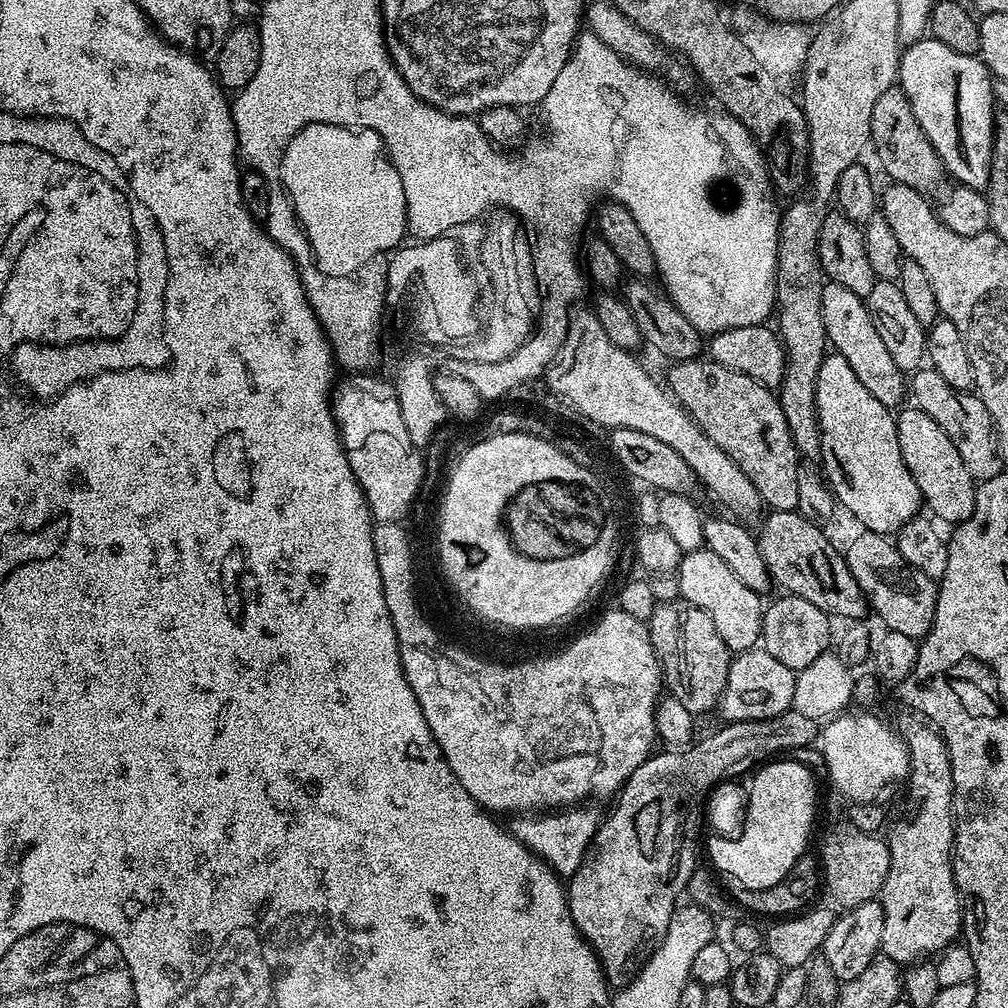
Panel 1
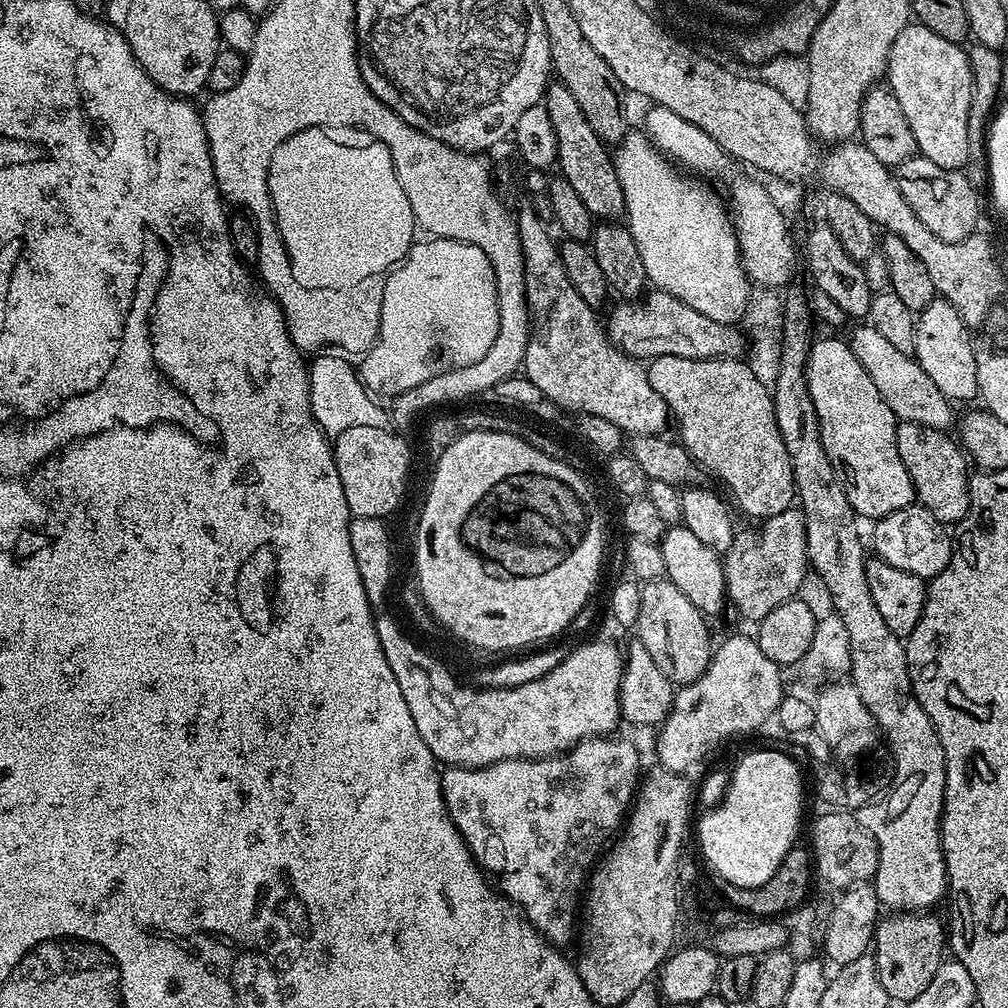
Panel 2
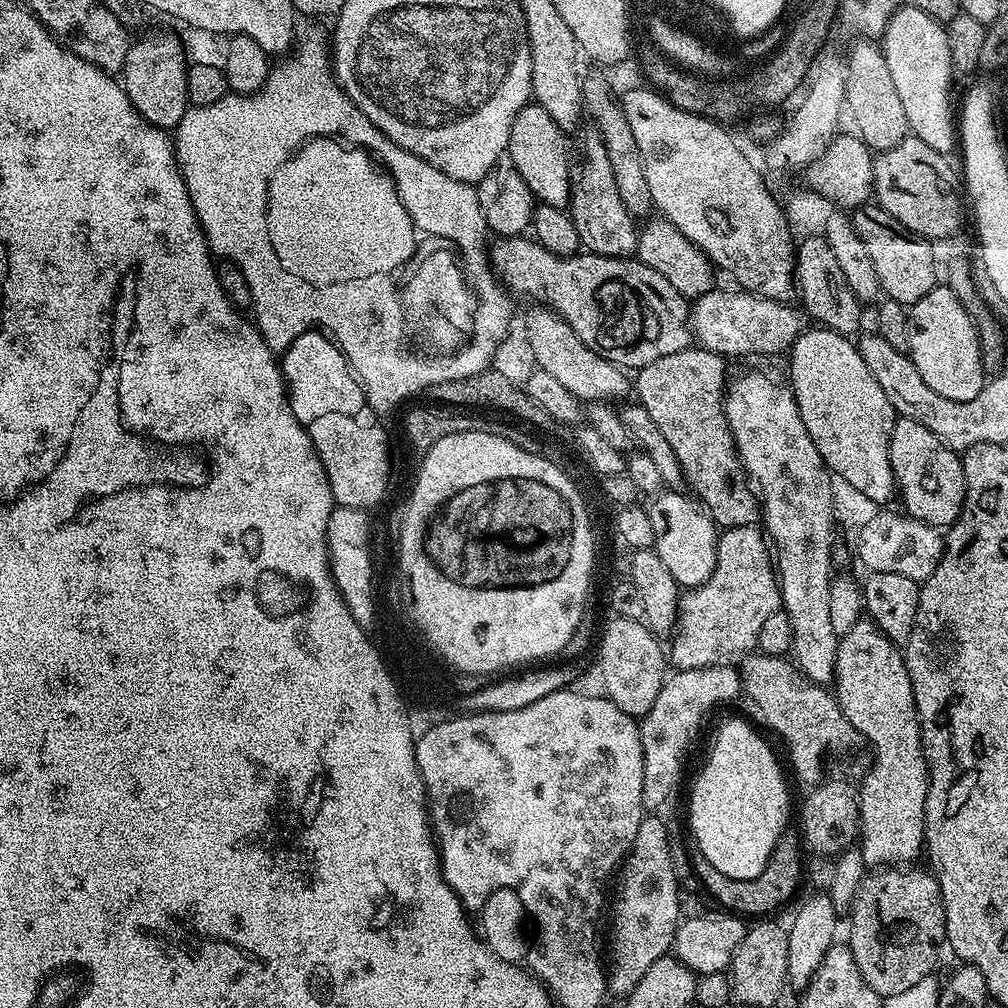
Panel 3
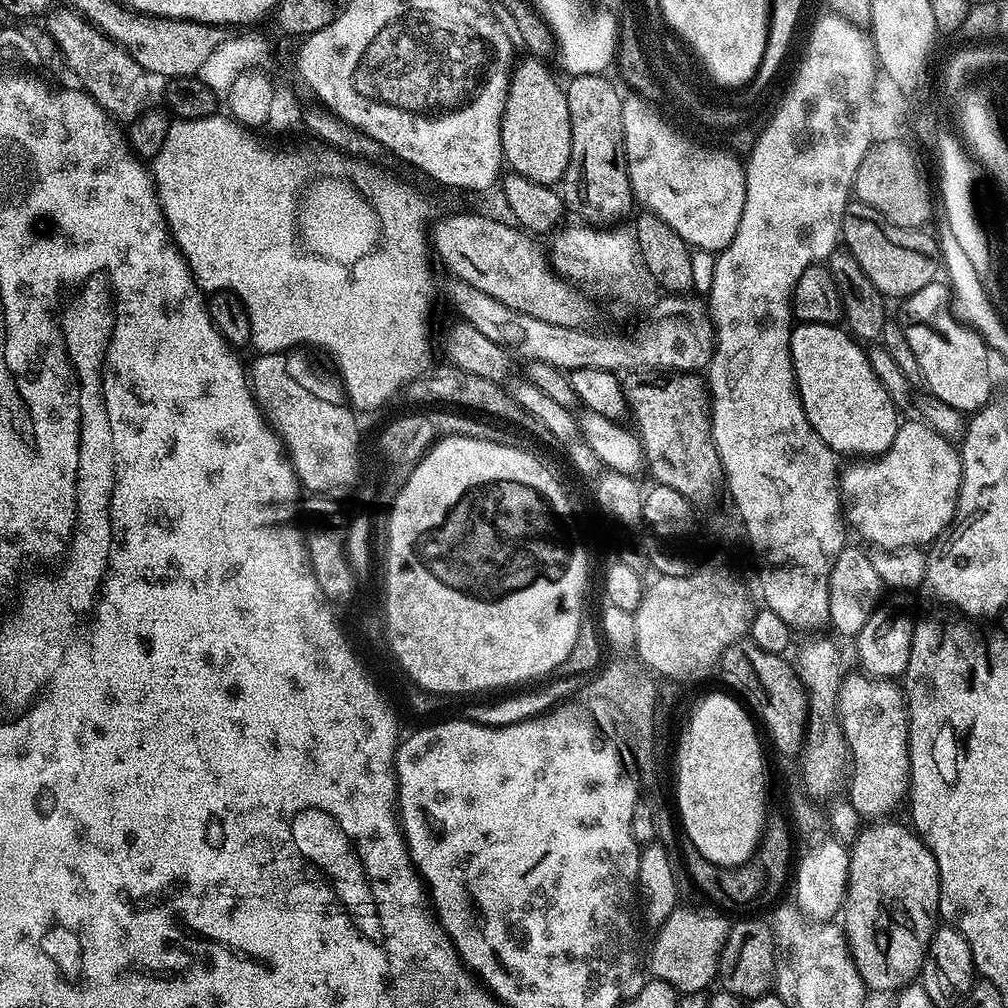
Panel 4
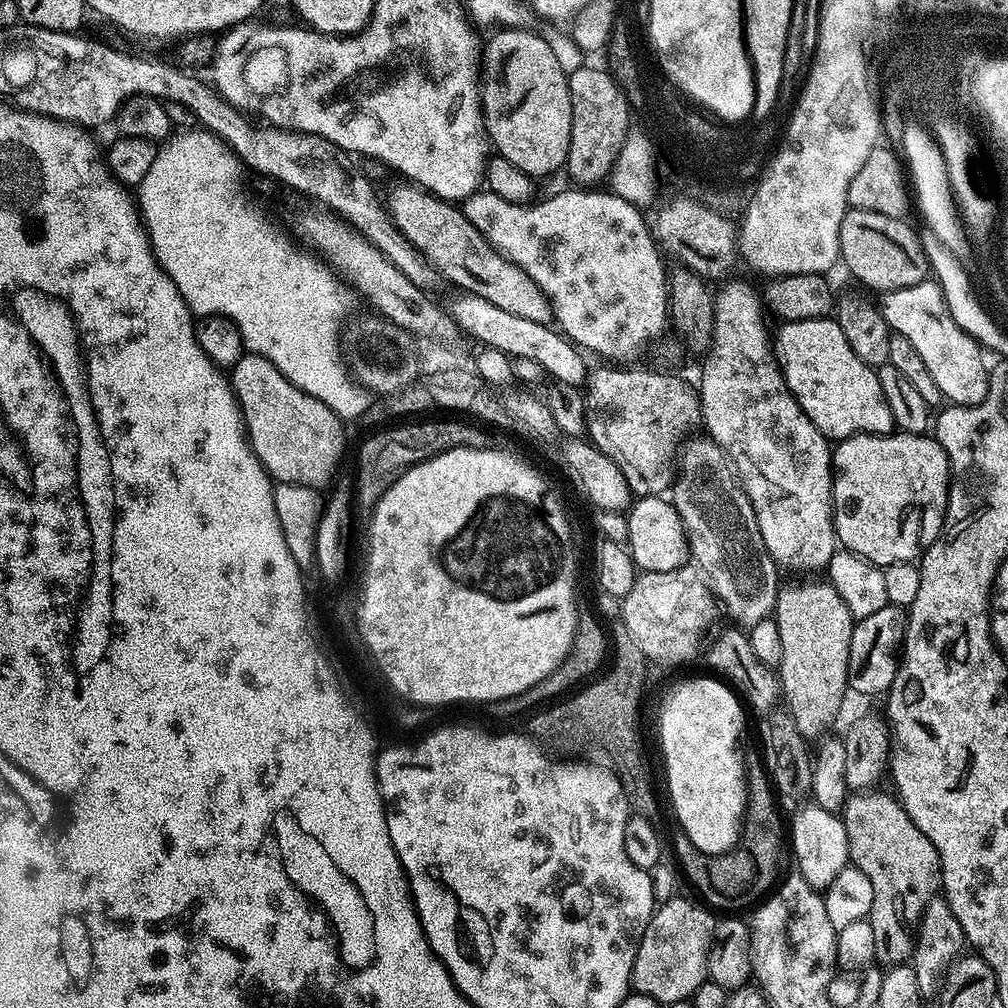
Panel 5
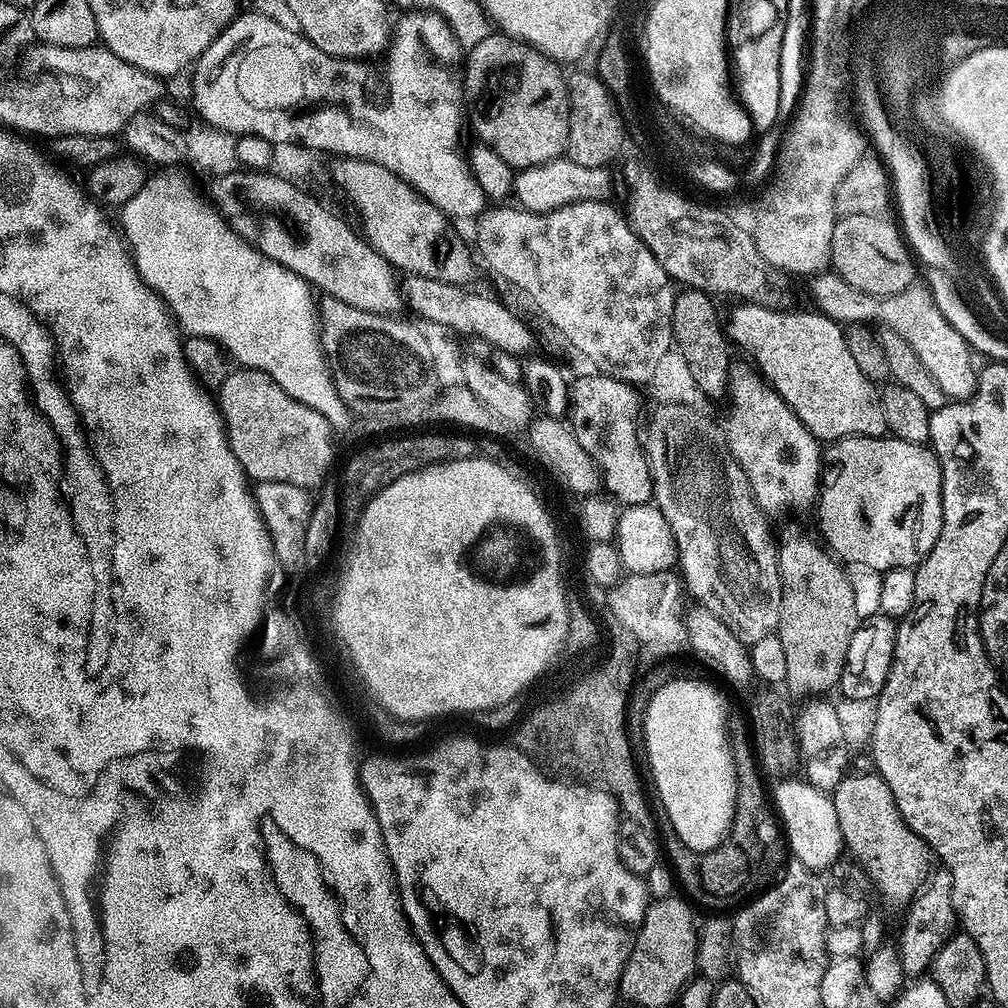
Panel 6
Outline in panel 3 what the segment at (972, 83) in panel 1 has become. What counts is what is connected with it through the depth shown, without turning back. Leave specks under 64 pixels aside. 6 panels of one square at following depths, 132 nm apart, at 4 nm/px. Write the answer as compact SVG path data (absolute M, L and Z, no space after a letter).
M901 6L888 20L882 37L882 47L886 66L890 66L890 78L894 78L894 87L898 89L898 99L906 110L911 135L926 142L926 146L930 146L934 150L945 154L951 153L951 148L955 149L958 144L958 124L954 119L954 106L952 110L954 69L945 25L939 20L930 18L930 14L926 14L922 10L911 6Z

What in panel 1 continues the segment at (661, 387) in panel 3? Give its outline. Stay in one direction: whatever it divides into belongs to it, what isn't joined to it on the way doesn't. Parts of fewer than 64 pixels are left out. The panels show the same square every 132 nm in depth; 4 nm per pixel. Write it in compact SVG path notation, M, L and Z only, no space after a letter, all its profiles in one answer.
M711 358L677 360L668 372L671 395L677 404L696 421L696 425L754 482L761 501L774 512L794 512L798 509L798 470L802 467L801 457L794 446L790 426L786 426L786 414L782 414L779 395L773 389L754 382L738 370L716 364Z

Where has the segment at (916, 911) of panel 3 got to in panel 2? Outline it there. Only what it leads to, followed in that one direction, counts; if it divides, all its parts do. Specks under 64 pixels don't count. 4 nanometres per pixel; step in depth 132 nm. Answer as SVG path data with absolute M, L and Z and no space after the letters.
M927 911L892 912L877 923L874 937L876 969L889 1001L907 1002L917 998L946 960L946 928L940 925L938 917L932 915L936 914Z

